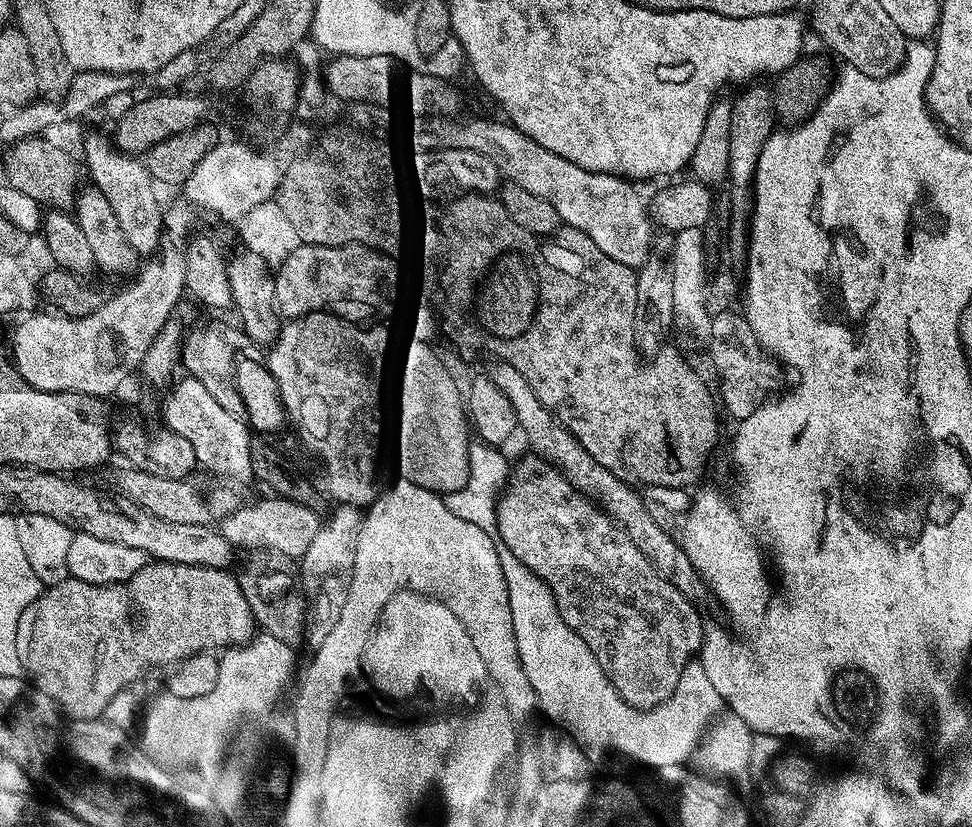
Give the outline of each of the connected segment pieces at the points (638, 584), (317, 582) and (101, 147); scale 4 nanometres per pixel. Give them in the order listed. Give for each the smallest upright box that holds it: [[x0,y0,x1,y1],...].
[[496,458,706,710],[299,503,362,630],[82,132,162,254]]

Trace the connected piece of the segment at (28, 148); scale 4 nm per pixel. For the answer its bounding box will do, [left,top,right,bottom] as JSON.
[4,136,80,210]

